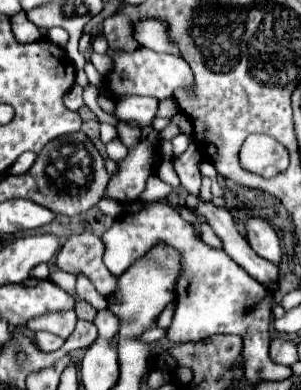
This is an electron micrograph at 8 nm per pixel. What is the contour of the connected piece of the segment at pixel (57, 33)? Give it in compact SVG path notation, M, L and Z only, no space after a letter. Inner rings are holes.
M52 27L48 30L46 37L58 44L61 47L64 47L69 40L69 34L62 27Z

